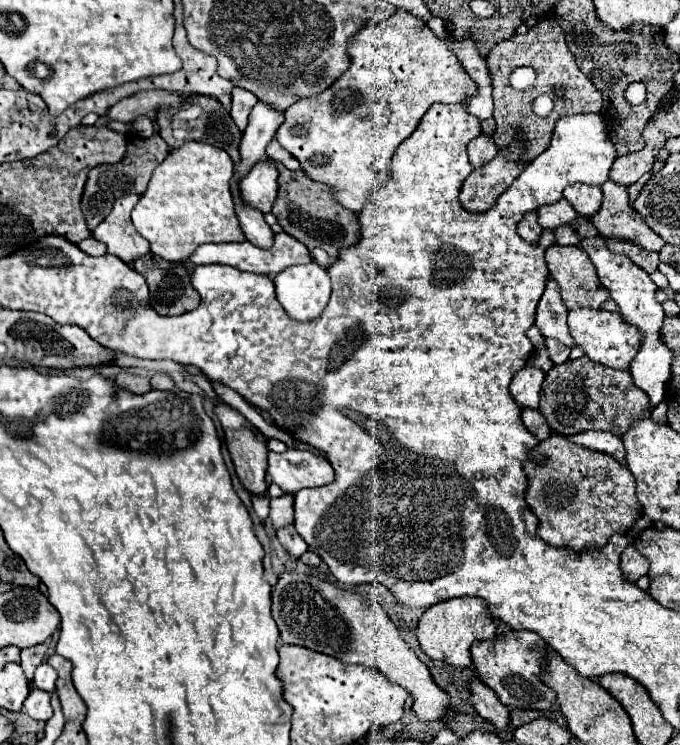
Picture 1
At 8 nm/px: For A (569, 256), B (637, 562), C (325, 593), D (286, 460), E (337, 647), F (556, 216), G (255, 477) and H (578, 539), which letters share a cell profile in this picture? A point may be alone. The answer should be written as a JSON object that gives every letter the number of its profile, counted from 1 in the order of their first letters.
{"A":1,"B":2,"C":3,"D":4,"E":3,"F":5,"G":6,"H":7}

